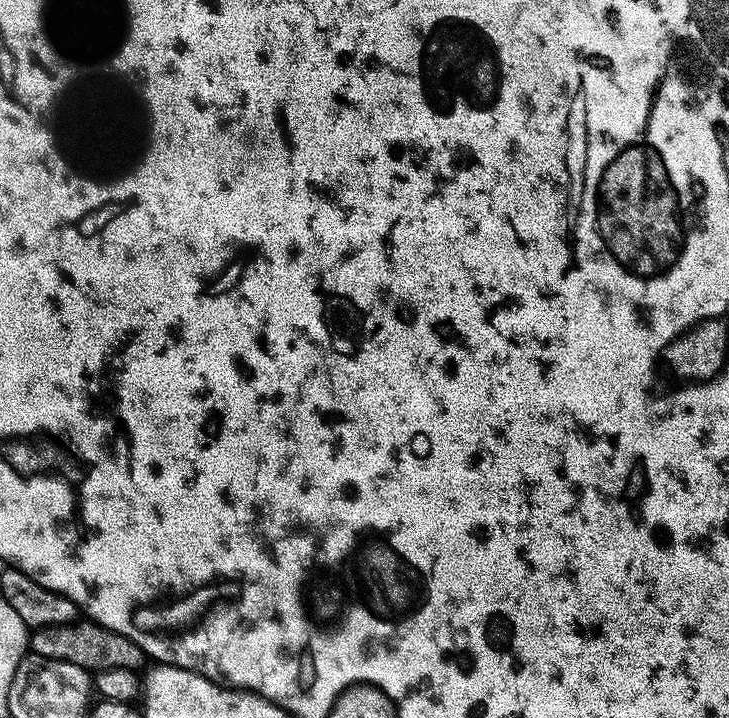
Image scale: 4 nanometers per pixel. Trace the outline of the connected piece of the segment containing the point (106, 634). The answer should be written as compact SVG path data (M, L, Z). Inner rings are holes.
M77 618L71 624L35 629L30 636L30 648L37 656L58 662L70 662L74 666L85 668L89 674L108 671L111 668L140 670L145 667L145 649L139 648L130 638L87 618Z

